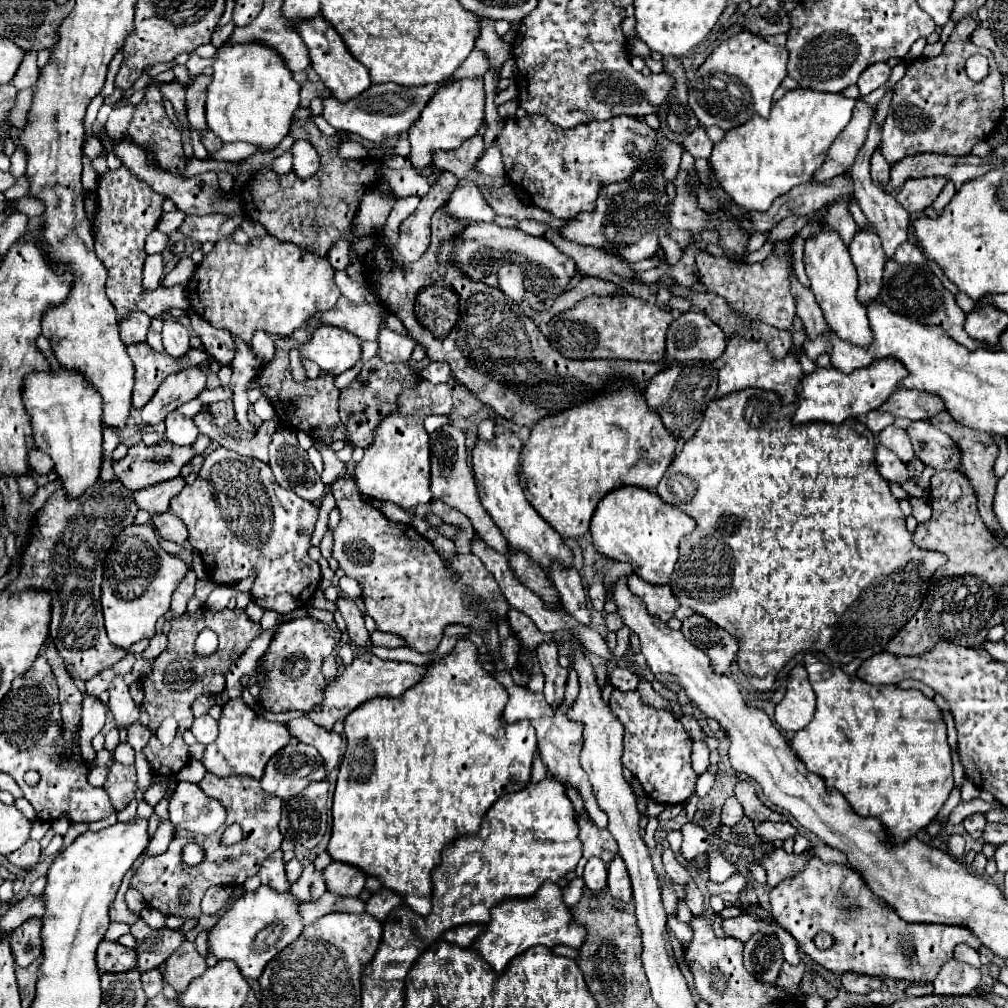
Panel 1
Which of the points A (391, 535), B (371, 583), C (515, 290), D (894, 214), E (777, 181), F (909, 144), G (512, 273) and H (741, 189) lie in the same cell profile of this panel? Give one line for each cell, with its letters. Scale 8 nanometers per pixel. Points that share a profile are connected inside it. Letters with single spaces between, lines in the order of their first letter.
A B
C G
D
E H
F

